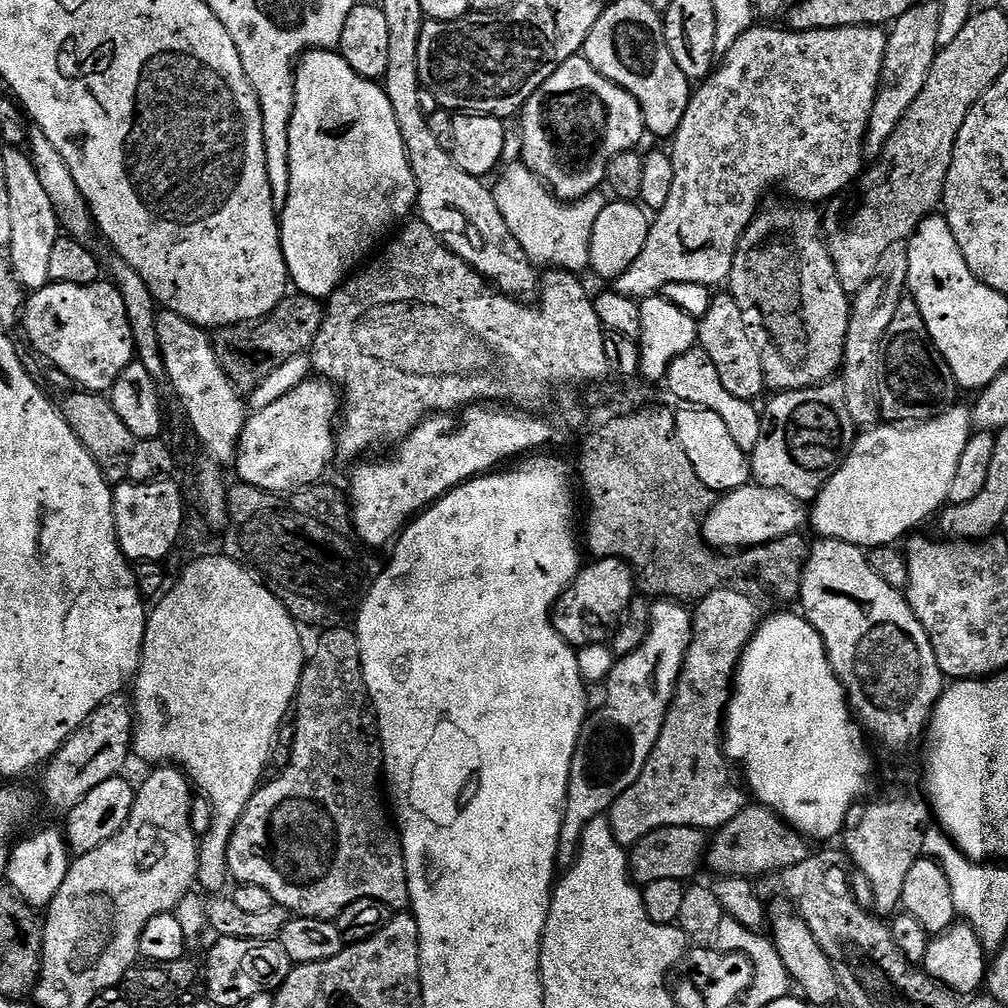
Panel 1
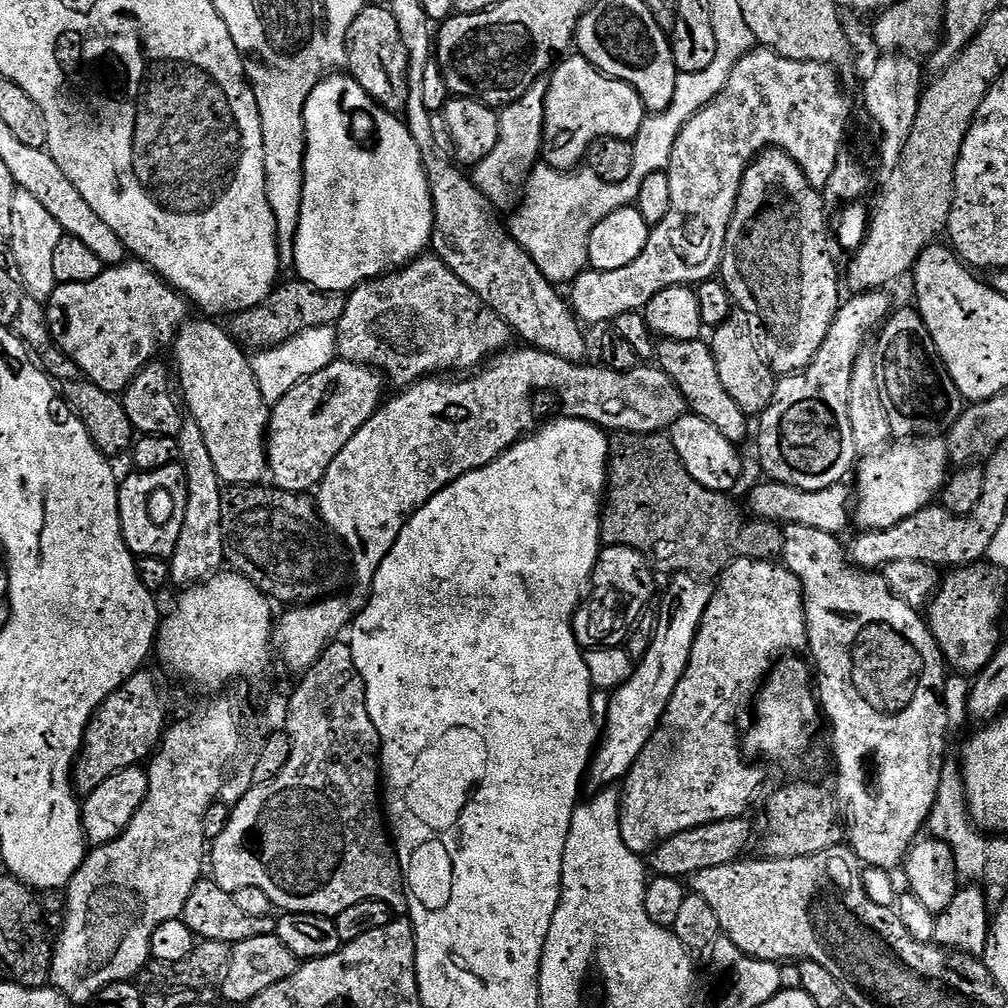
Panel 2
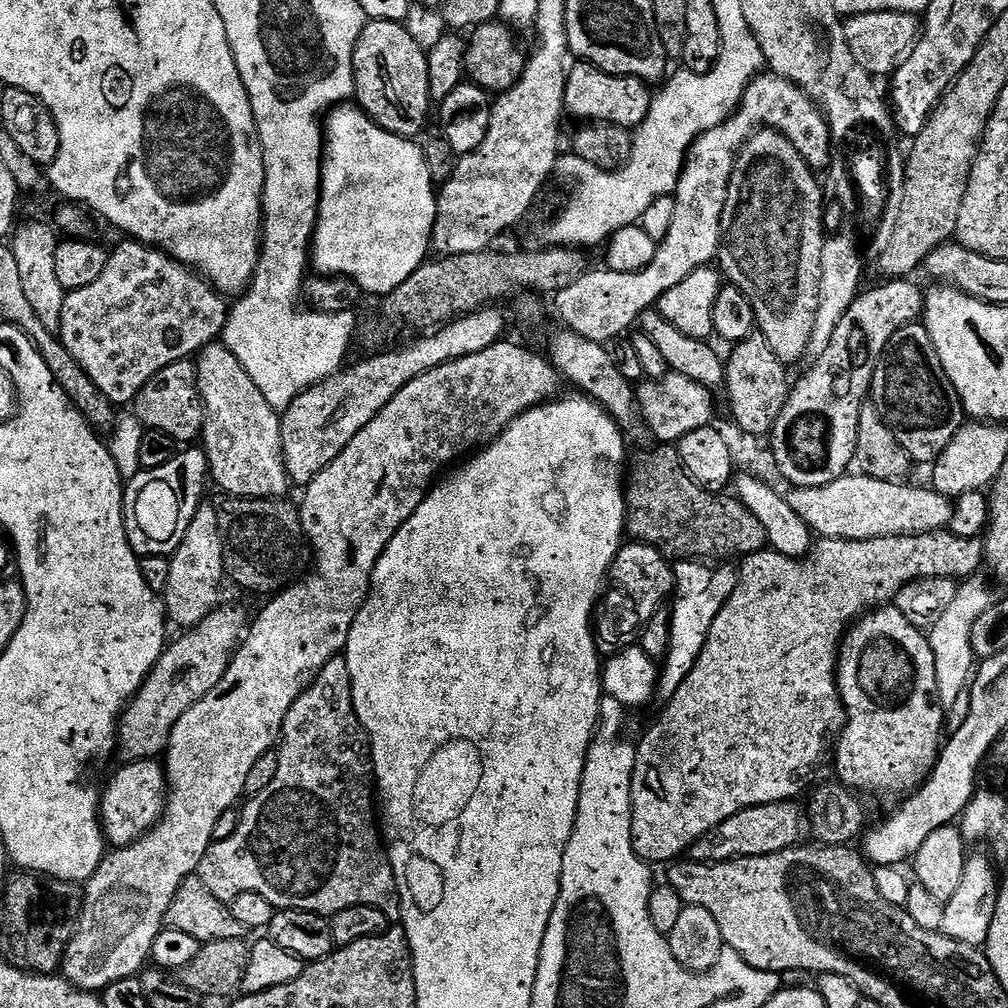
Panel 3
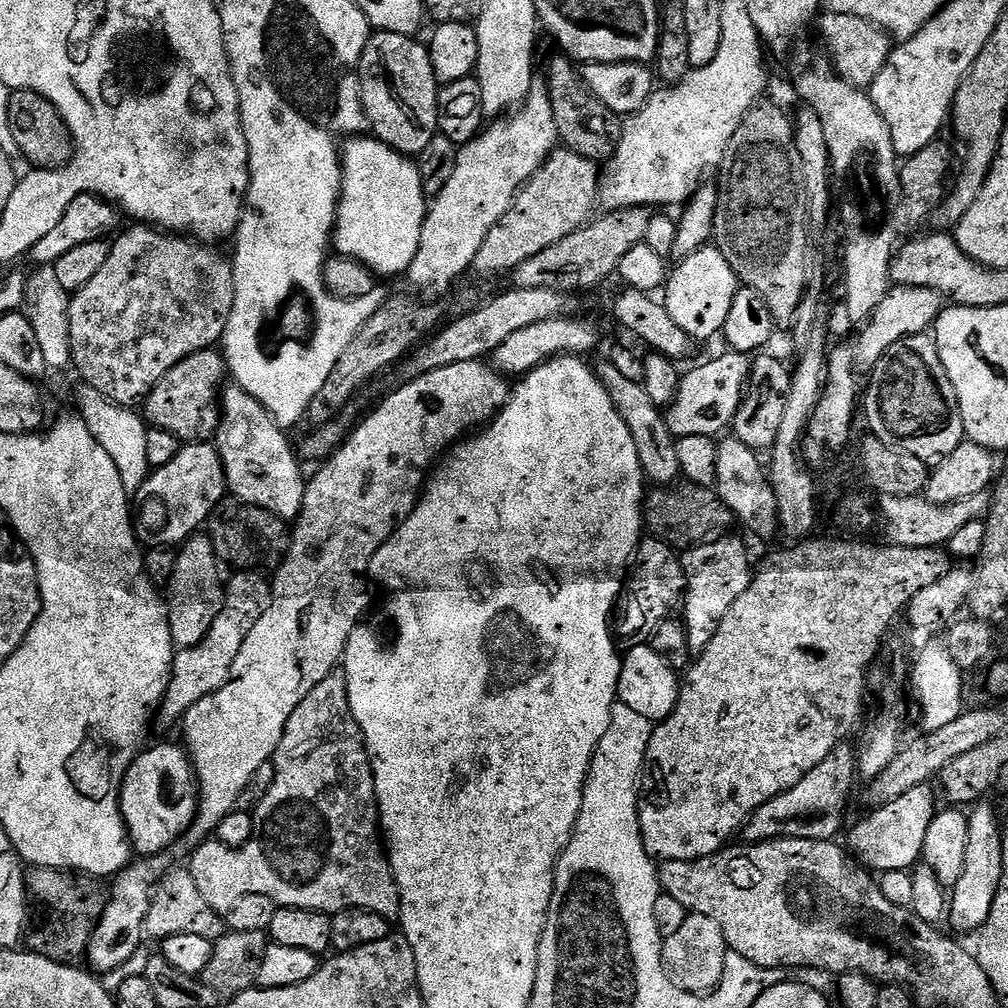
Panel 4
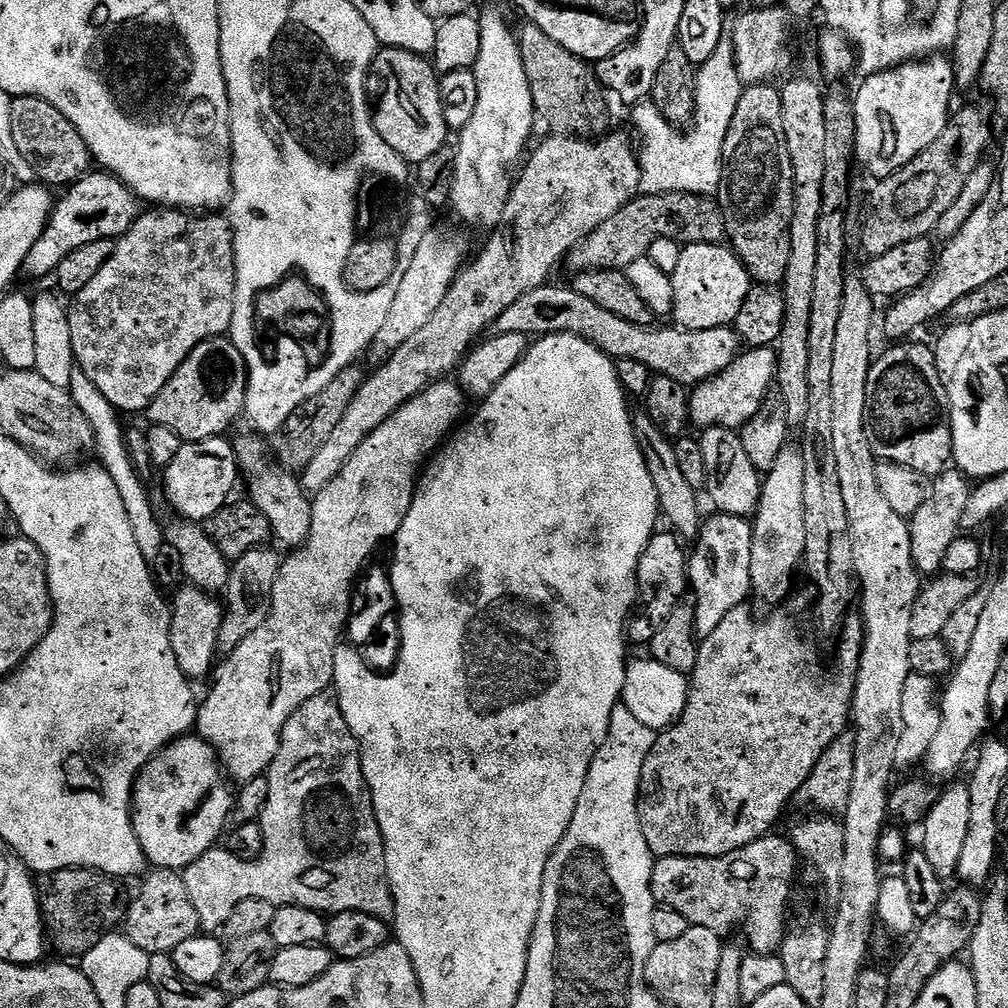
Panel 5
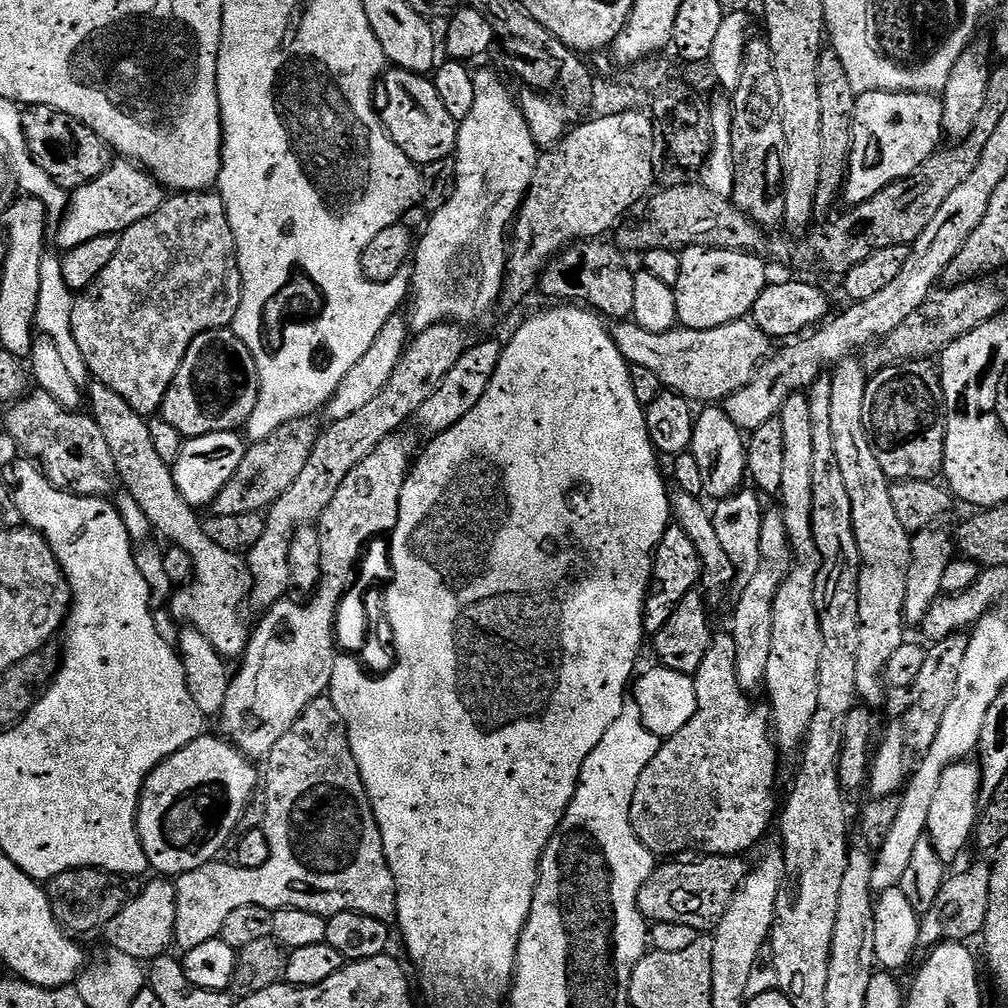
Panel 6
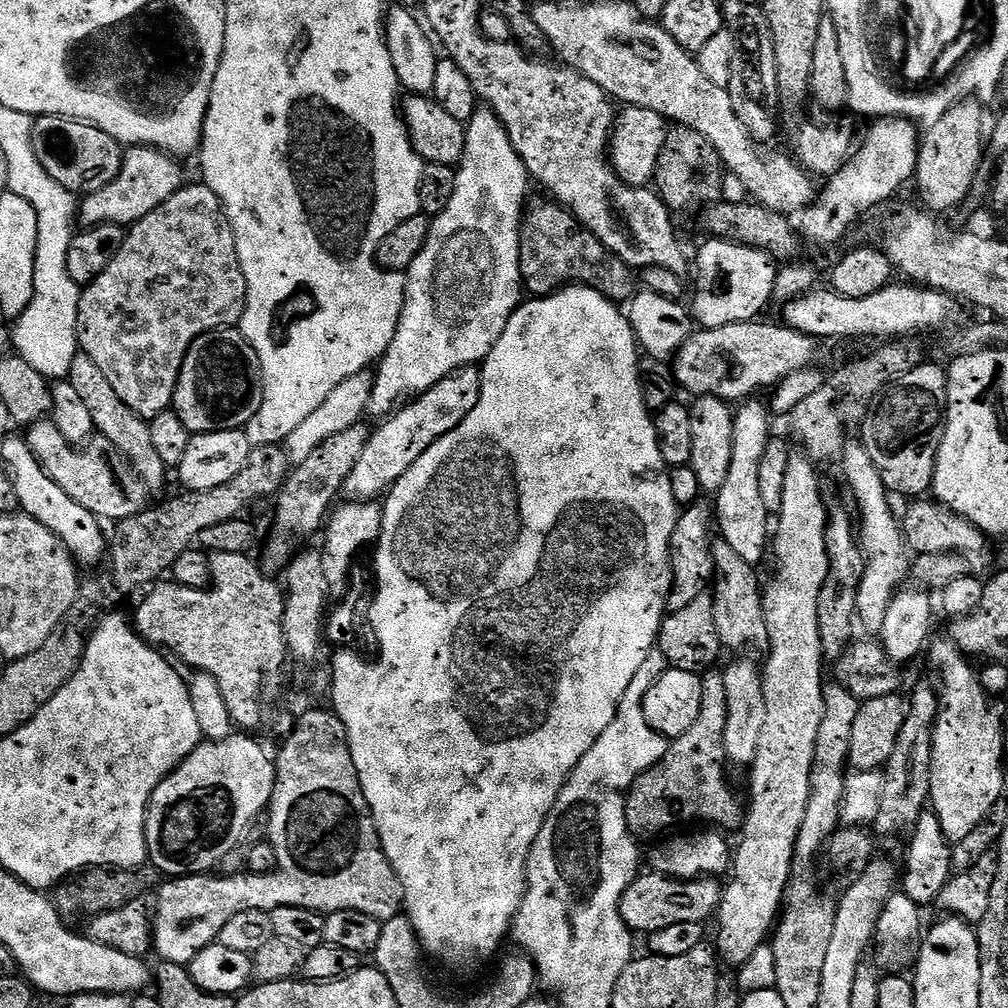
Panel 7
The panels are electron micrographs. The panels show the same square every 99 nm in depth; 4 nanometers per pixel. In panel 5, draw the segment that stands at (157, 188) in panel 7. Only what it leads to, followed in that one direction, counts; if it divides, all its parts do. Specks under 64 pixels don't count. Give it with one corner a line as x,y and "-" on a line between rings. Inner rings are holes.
103,170
89,171
78,183
71,185
64,197
55,201
52,217
48,220
42,238
34,242
30,254
24,260
23,271
32,276
51,277
57,266
71,254
90,242
116,240
132,229
142,204
117,176

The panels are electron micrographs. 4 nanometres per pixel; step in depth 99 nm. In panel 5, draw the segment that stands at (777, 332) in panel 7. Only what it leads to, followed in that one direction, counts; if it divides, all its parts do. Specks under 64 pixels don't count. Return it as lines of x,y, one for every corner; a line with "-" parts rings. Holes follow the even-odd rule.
545,286
522,294
510,310
499,316
494,325
496,332
502,334
522,334
529,338
553,336
555,332
569,332
590,341
598,350
611,356
613,361
631,358
633,362
642,362
658,376
674,378
674,382
685,386
695,386
722,374
730,362
734,362
742,351
742,341
731,327
714,330
686,330
679,326
656,328
647,324
626,322
610,310
582,298
571,286
552,288

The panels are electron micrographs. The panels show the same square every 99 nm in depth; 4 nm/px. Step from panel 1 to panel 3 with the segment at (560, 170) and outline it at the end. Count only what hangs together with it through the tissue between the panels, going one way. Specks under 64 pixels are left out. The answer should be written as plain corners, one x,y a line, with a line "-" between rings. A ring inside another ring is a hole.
576,62
566,82
564,106
567,115
577,116
580,122
608,121
632,130
644,121
652,105
653,93
648,88
645,81
633,76
611,76
590,63

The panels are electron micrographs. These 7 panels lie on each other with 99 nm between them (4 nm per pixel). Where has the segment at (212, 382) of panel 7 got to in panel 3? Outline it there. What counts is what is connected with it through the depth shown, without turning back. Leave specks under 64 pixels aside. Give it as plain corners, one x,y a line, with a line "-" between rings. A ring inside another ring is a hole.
191,359
179,360
166,366
166,370
158,370
136,396
134,415
145,429
170,434
177,445
188,446
199,441
204,430
204,404
200,401
195,363

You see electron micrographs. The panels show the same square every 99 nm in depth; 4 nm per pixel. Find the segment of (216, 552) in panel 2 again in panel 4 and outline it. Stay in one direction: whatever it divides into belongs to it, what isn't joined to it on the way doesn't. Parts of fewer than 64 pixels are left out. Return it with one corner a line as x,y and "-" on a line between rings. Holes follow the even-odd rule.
211,535
189,536
179,545
174,562
174,578
166,589
170,634
177,649
196,648
210,634
210,626
214,626
214,618
218,618
226,595
225,581
220,581
220,568
222,562
216,557

